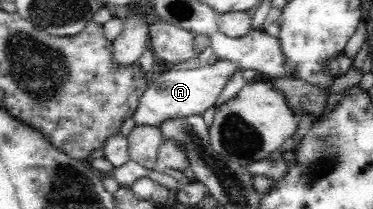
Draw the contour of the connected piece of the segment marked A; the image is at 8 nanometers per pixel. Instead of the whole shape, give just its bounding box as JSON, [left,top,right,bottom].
[131,60,240,127]

